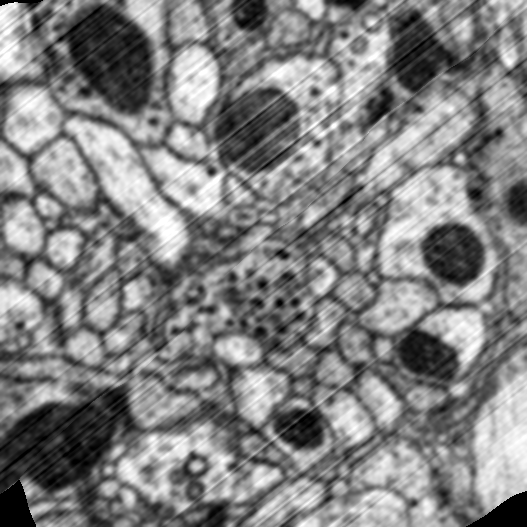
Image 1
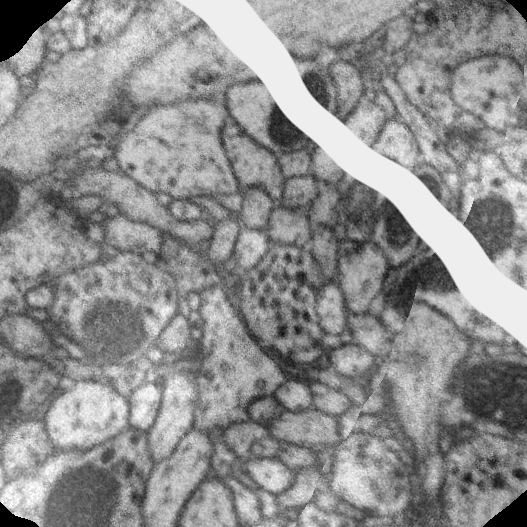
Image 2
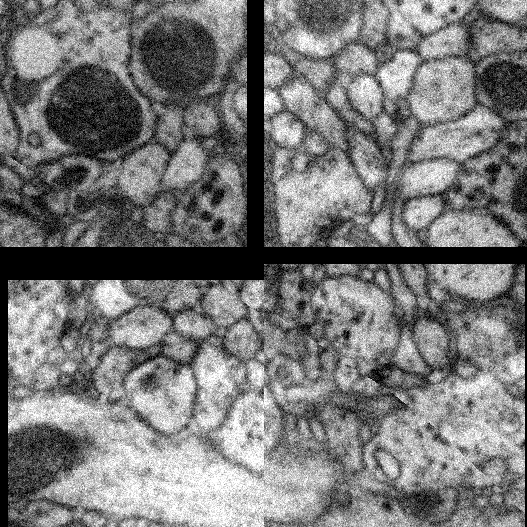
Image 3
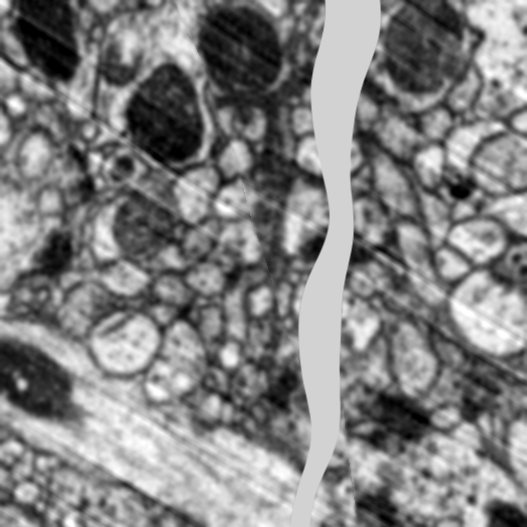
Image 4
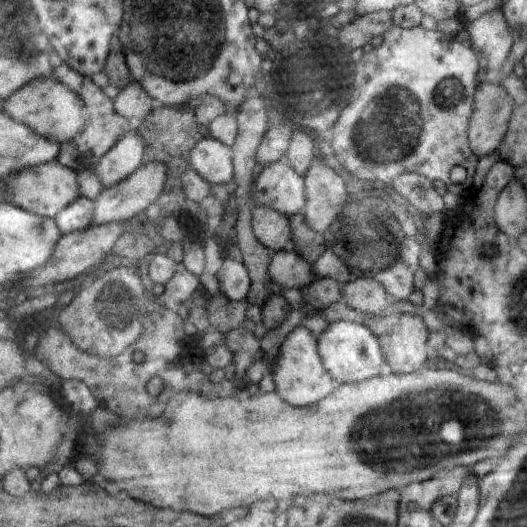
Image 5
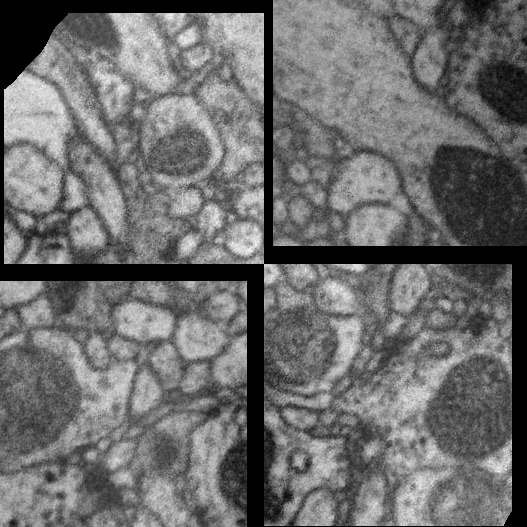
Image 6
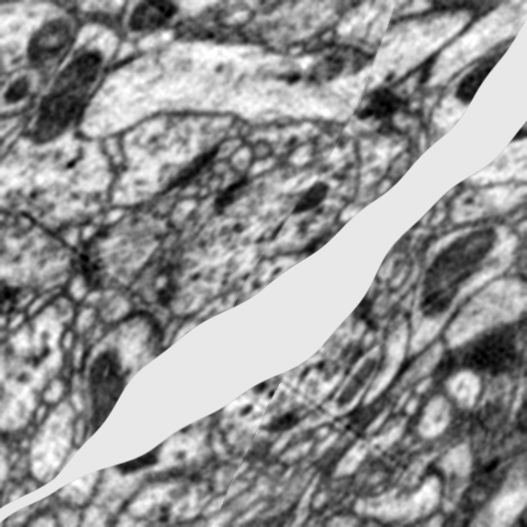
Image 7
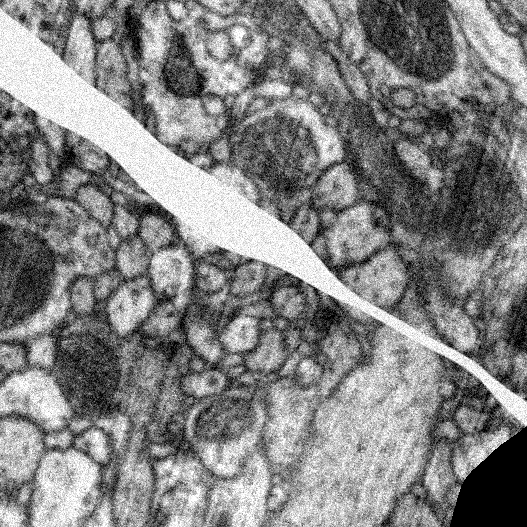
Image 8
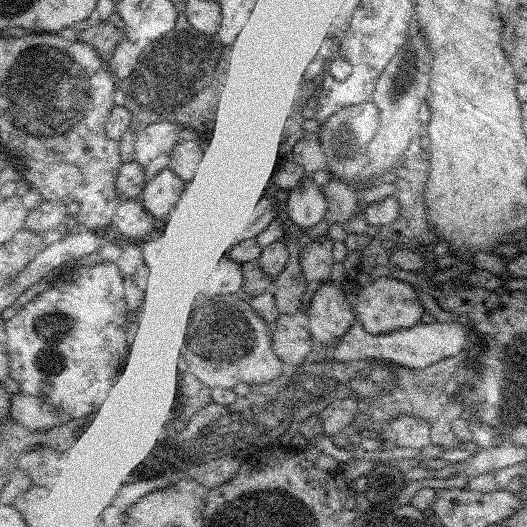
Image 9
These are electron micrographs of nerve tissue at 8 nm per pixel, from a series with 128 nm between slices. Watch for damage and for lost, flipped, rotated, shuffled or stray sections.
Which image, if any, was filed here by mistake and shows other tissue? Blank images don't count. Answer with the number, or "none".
7

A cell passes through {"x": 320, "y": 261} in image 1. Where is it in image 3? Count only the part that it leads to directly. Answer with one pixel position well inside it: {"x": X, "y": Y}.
{"x": 257, "y": 294}

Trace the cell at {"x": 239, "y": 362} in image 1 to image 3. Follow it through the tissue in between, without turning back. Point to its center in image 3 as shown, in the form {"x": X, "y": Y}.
{"x": 191, "y": 163}

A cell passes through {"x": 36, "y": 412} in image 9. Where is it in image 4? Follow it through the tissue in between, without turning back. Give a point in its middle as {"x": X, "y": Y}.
{"x": 46, "y": 13}

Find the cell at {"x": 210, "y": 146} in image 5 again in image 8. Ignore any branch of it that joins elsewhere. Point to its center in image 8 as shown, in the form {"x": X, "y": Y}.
{"x": 128, "y": 308}

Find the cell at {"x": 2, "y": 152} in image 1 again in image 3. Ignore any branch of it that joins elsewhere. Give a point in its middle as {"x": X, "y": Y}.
{"x": 490, "y": 36}

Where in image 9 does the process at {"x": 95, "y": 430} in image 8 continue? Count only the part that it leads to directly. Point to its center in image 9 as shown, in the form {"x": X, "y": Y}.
{"x": 206, "y": 14}

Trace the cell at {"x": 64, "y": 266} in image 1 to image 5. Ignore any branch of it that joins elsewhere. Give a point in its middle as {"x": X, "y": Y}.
{"x": 122, "y": 159}

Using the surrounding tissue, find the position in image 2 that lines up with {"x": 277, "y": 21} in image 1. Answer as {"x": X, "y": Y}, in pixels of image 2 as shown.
{"x": 6, "y": 349}

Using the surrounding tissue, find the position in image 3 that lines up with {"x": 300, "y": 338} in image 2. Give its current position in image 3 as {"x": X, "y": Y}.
{"x": 216, "y": 167}

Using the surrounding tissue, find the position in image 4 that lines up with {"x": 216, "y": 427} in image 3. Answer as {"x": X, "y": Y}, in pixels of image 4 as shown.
{"x": 151, "y": 393}

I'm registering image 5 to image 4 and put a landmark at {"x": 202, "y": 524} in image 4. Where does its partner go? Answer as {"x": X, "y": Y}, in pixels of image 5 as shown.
{"x": 242, "y": 512}

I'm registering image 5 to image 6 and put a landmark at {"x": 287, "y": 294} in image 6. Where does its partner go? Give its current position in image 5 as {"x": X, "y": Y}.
{"x": 312, "y": 264}

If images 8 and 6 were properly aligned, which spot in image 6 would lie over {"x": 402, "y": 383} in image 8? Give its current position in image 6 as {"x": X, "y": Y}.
{"x": 351, "y": 79}

